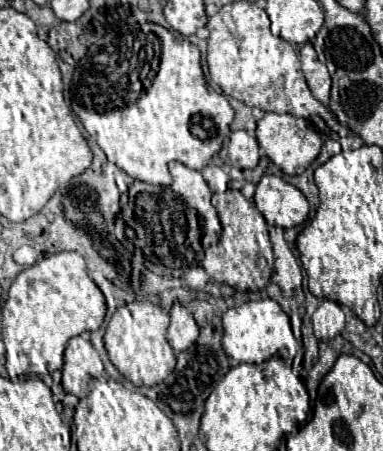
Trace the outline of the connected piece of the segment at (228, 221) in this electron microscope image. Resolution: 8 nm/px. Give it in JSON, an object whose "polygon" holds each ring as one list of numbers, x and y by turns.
{"polygon":[[237,189,214,193,211,203,221,219,223,233,219,243,204,251,201,267,207,271,207,275,213,281,227,283,237,291,255,291,265,288,270,282,274,255,263,215]]}

